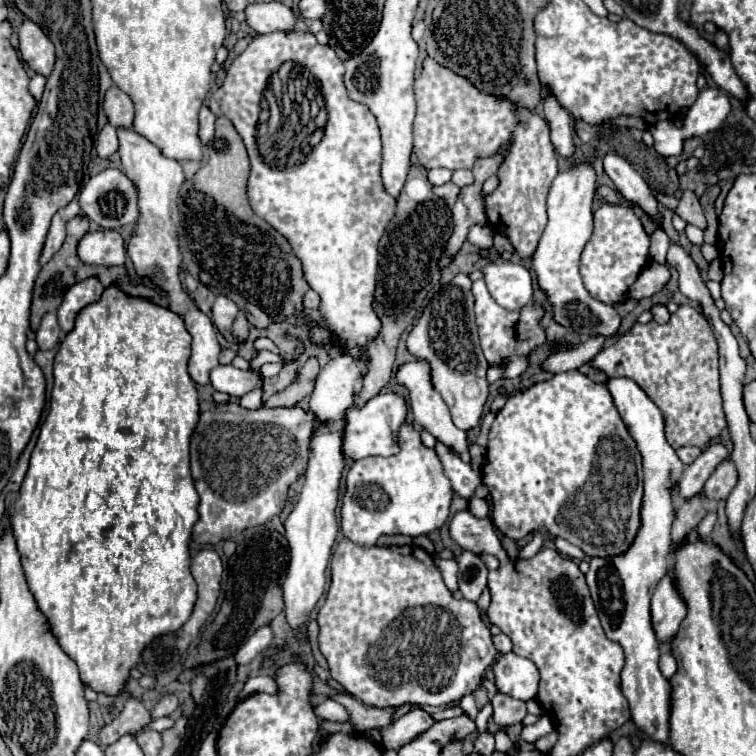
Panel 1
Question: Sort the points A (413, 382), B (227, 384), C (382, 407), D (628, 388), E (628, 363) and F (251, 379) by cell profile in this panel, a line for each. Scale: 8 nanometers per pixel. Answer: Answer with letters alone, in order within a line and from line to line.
A
B F
C
D
E

